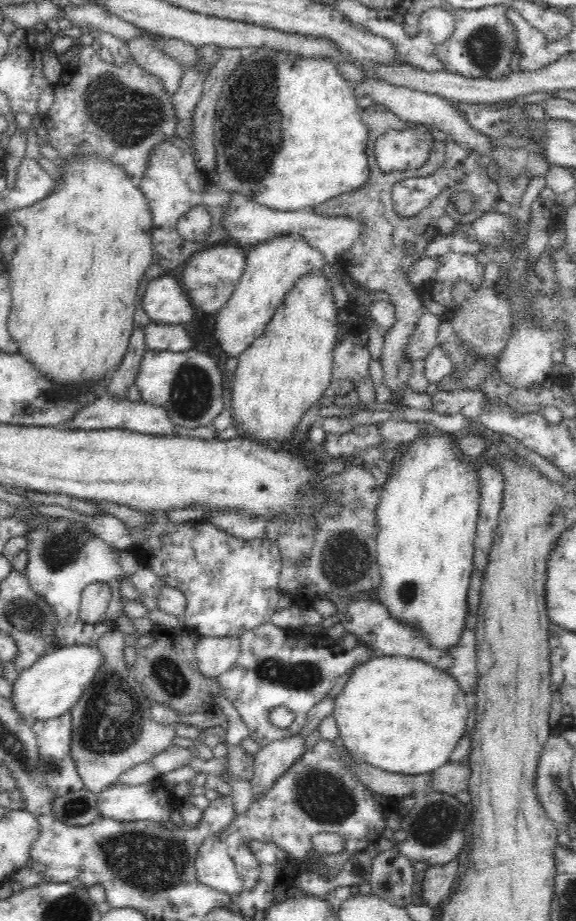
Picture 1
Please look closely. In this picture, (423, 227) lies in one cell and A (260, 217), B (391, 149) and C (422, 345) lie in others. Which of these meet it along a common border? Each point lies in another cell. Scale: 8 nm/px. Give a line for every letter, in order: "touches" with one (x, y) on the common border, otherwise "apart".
A: touches (347, 217)
B: touches (402, 169)
C: touches (410, 336)

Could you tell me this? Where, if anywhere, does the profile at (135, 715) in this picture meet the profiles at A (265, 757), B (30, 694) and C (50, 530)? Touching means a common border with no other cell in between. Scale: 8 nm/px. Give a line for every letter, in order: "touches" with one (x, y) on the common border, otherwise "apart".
A: apart
B: touches (92, 678)
C: touches (105, 632)

